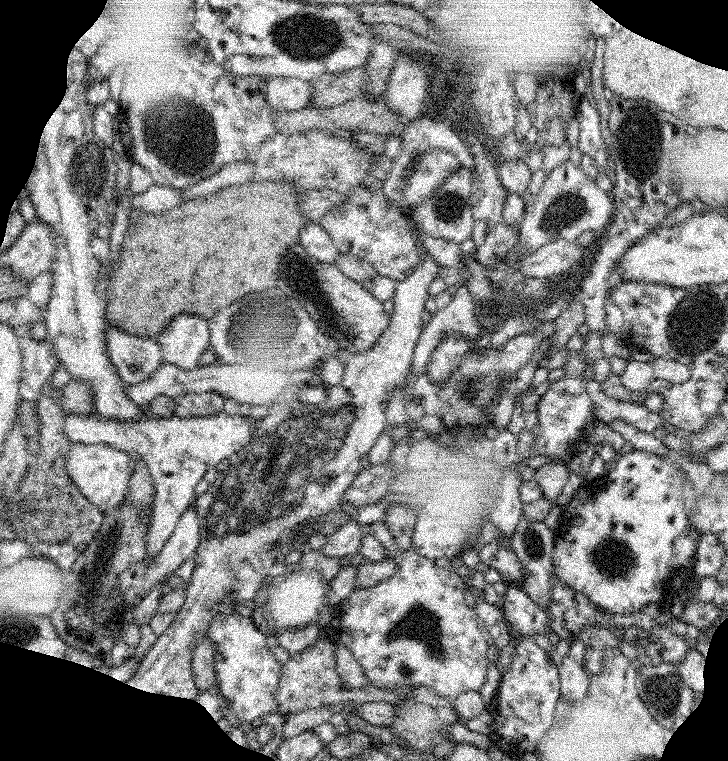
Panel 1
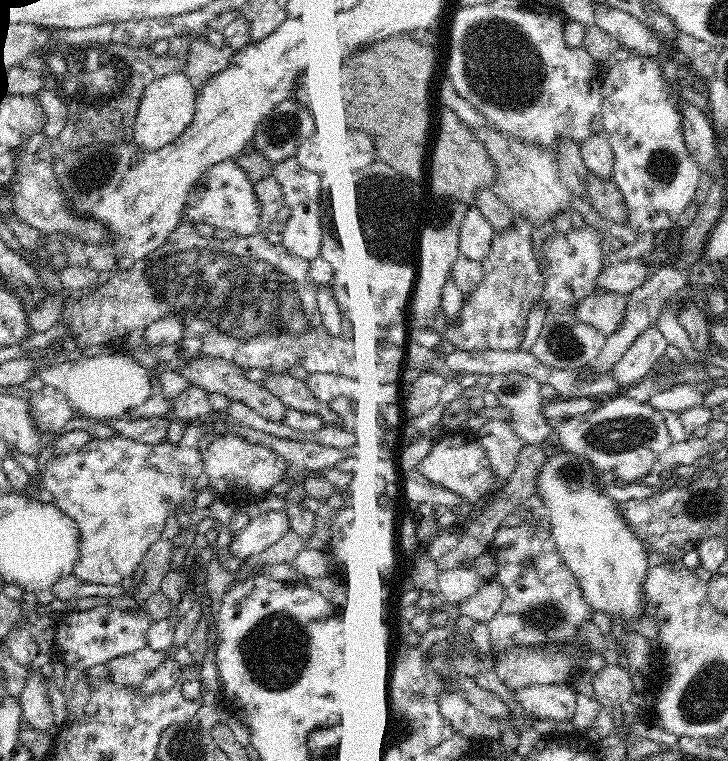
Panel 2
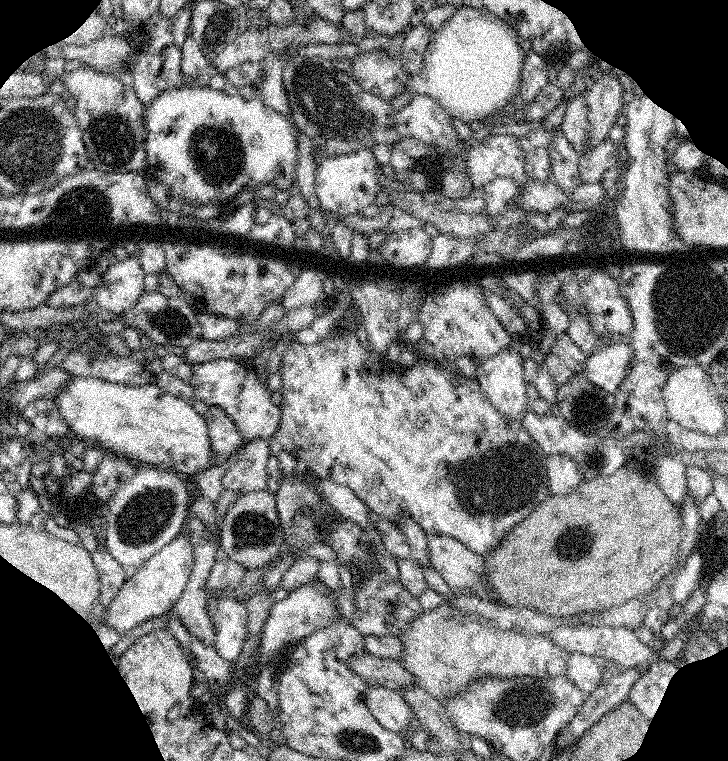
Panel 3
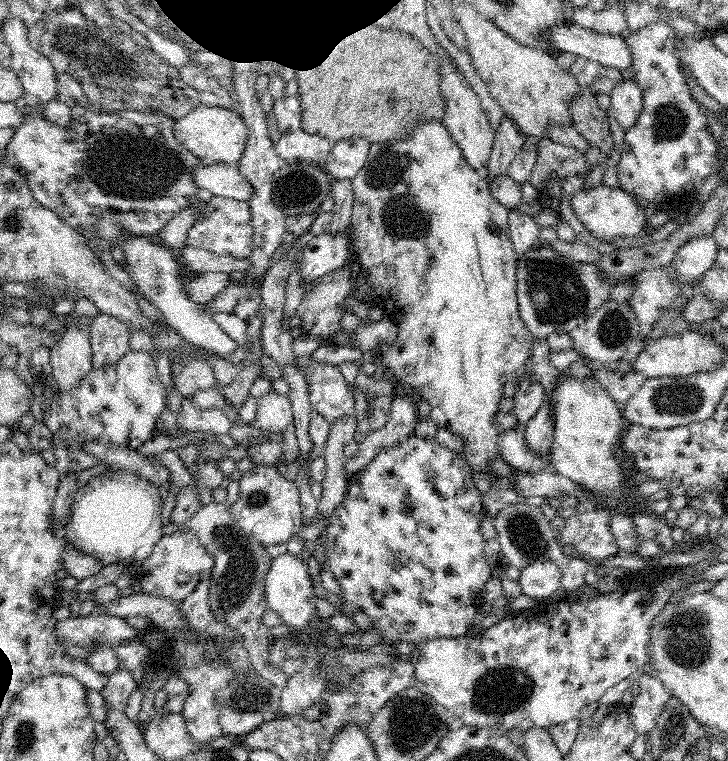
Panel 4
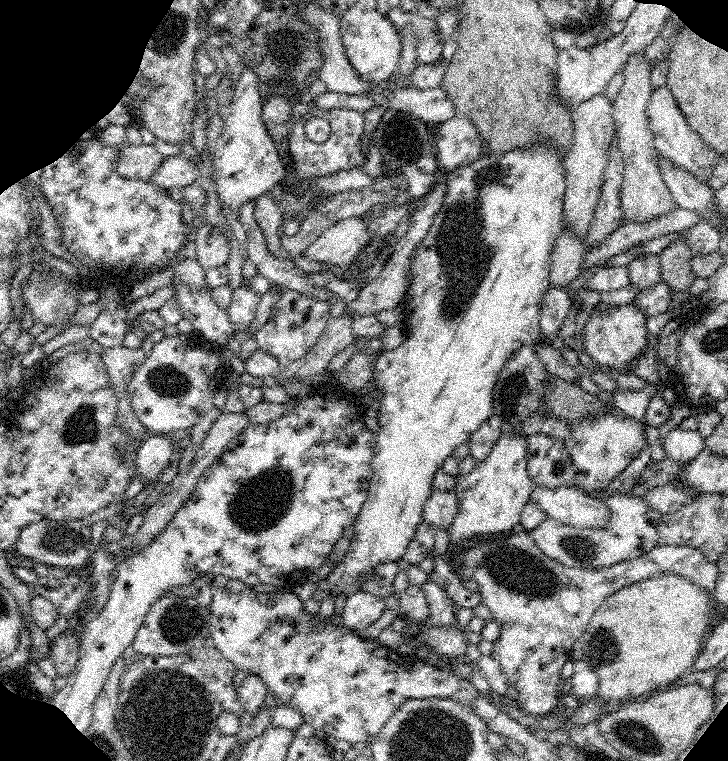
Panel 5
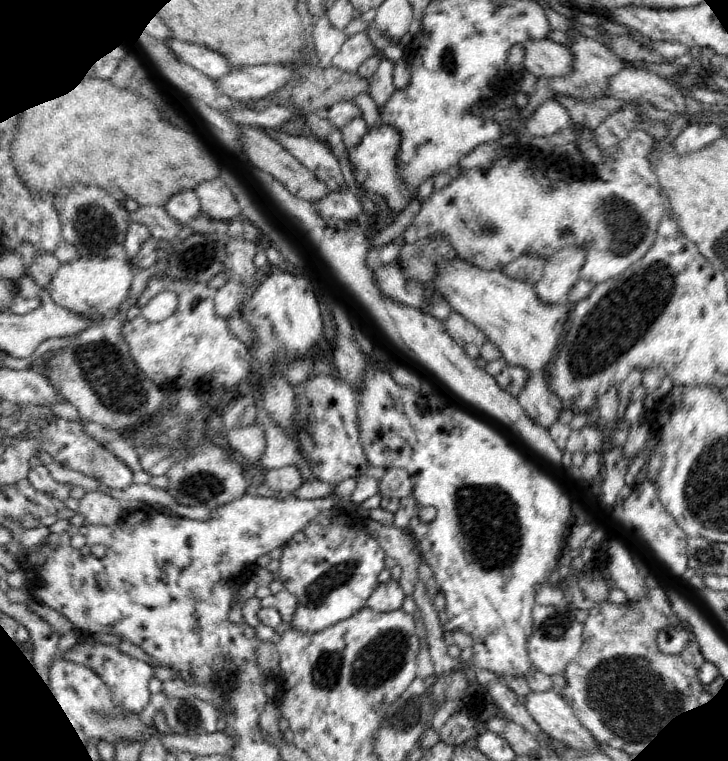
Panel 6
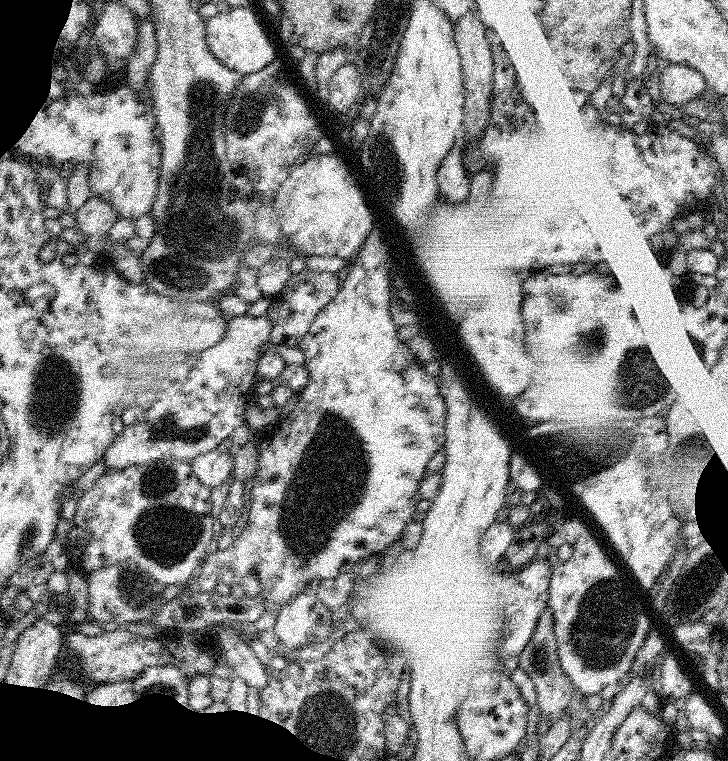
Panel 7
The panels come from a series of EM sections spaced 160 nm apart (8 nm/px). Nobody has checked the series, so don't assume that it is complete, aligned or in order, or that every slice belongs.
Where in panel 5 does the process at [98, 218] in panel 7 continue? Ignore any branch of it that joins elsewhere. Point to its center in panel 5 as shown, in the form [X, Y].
[140, 162]

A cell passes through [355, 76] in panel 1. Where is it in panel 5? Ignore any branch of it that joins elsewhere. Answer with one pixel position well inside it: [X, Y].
[675, 261]

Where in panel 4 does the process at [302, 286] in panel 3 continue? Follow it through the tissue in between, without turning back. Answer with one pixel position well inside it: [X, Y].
[401, 424]

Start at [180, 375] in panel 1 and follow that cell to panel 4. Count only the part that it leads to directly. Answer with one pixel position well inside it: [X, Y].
[325, 254]

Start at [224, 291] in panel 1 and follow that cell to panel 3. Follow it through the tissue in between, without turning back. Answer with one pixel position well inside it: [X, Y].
[543, 562]

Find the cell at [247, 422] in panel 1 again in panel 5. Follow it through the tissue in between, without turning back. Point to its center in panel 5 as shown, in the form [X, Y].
[338, 74]

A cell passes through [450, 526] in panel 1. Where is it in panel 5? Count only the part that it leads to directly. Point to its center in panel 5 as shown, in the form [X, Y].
[241, 310]

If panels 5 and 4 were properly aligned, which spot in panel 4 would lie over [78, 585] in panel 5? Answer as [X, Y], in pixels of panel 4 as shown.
[291, 723]

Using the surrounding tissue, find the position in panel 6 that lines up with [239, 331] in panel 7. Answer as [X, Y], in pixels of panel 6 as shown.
[301, 494]

